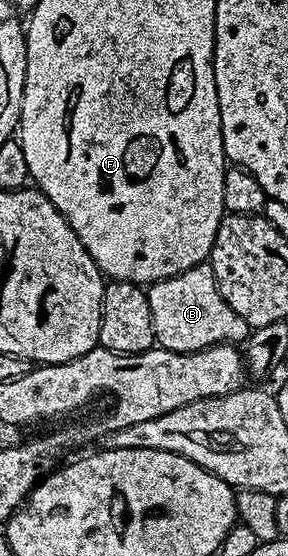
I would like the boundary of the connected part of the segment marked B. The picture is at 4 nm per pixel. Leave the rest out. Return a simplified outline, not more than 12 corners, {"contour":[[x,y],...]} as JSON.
{"contour":[[203,263],[146,289],[155,342],[177,353],[245,342]]}

